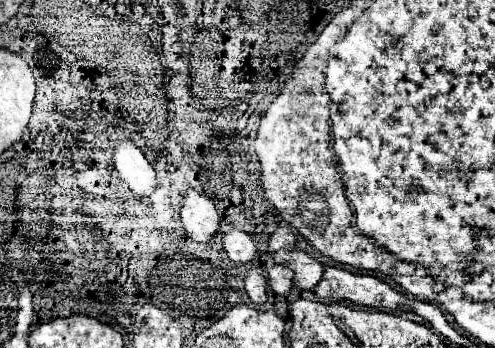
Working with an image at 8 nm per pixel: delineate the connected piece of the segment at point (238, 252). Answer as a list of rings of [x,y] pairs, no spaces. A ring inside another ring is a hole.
[[[228,232],[222,236],[224,240],[224,248],[228,258],[234,264],[248,264],[254,260],[256,254],[256,244],[252,242],[252,238],[246,232]]]

